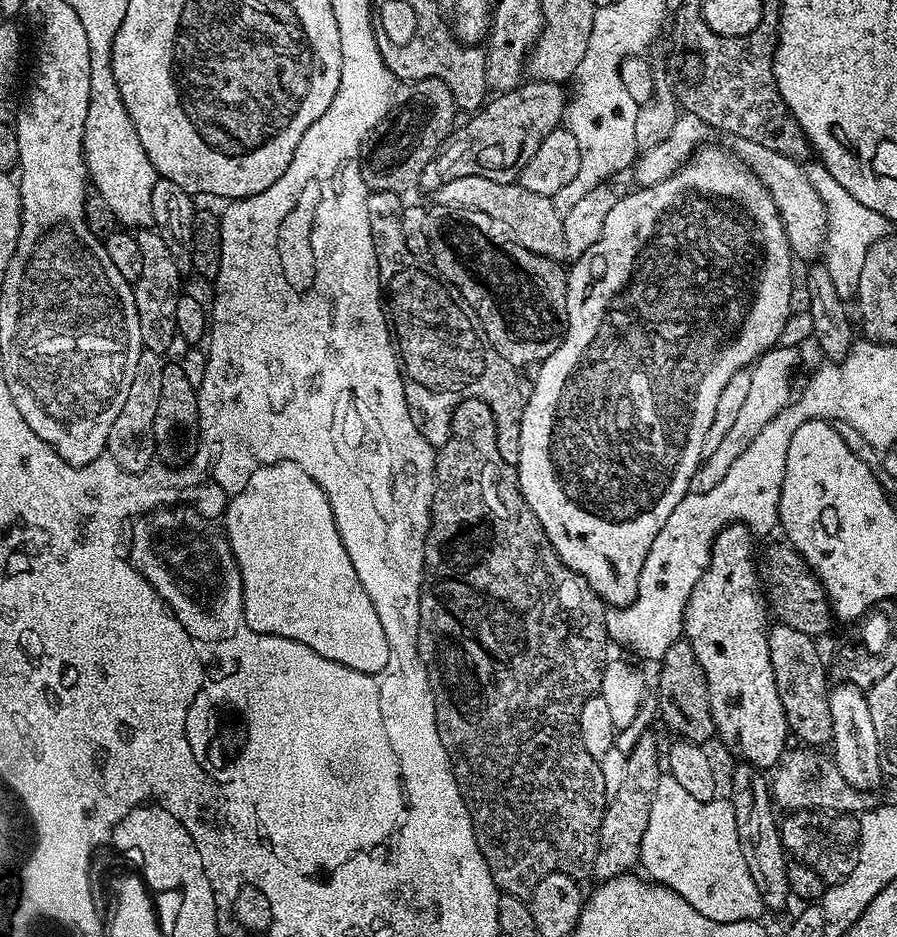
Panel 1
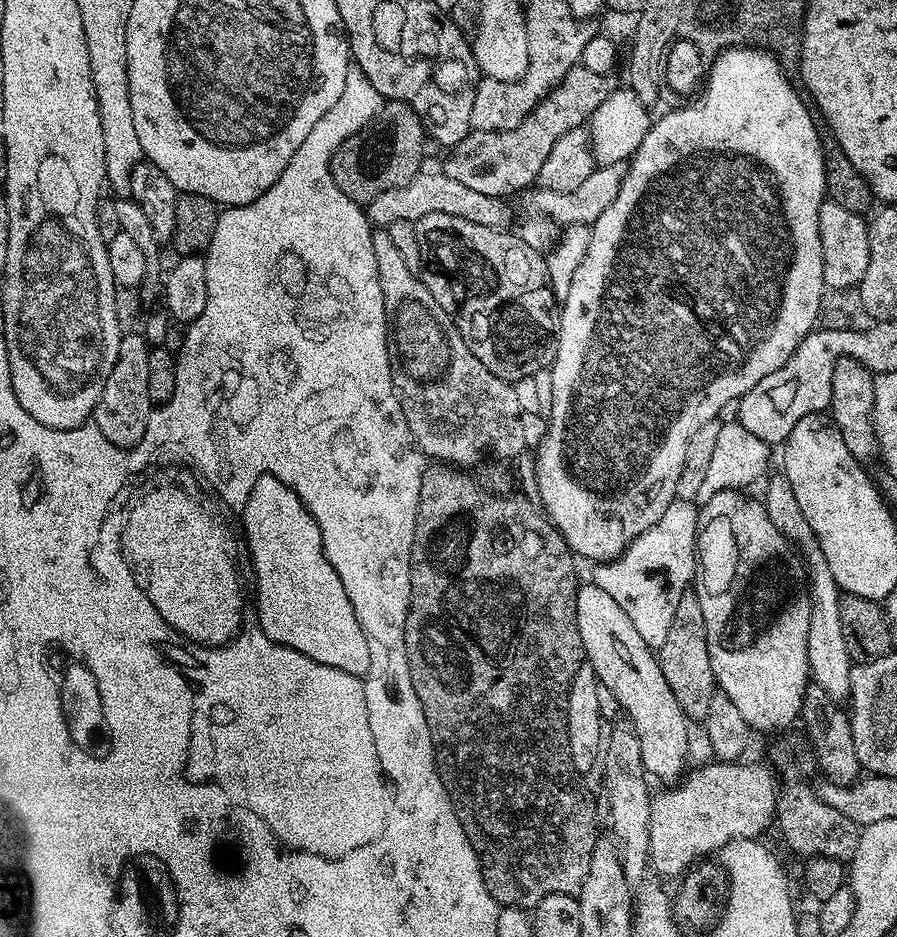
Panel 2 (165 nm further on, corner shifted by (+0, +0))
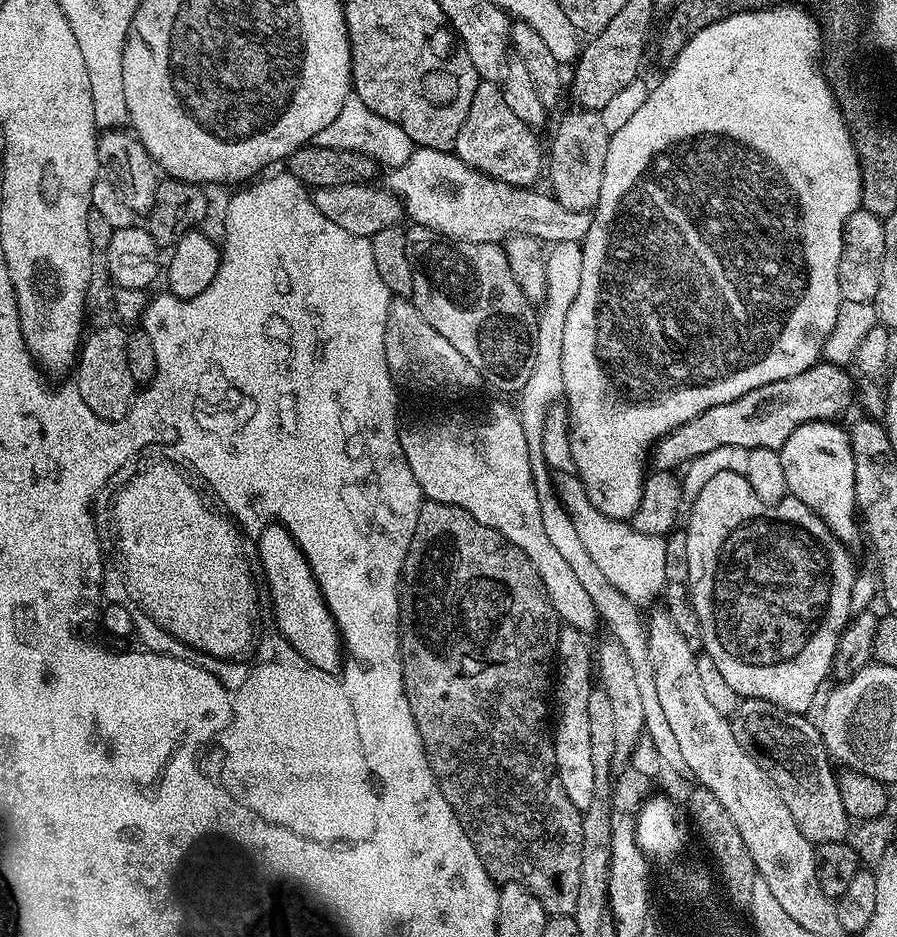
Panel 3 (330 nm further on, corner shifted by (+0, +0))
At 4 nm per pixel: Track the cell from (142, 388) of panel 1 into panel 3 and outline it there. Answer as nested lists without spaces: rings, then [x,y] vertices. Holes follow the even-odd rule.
[[[119,323],[116,324],[108,324],[97,332],[89,331],[83,337],[78,359],[74,365],[74,373],[76,372],[74,387],[82,394],[86,406],[94,410],[94,414],[98,414],[104,420],[120,422],[132,409],[138,385],[134,378],[130,378],[130,366],[126,363],[128,332]]]

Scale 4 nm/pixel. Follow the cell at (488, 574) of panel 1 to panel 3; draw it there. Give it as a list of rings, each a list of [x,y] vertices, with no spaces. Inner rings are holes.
[[[425,499],[420,505],[418,526],[414,526],[414,538],[408,547],[400,577],[400,665],[406,698],[410,702],[410,714],[414,714],[418,722],[426,758],[432,764],[437,786],[464,825],[476,853],[497,885],[520,884],[538,897],[549,916],[574,916],[582,877],[583,815],[581,809],[570,802],[564,789],[562,772],[560,776],[560,768],[556,765],[558,757],[554,728],[548,725],[548,695],[554,692],[554,665],[558,660],[556,637],[560,635],[561,627],[536,568],[522,550],[508,543],[495,528],[482,526],[482,522],[456,504]]]

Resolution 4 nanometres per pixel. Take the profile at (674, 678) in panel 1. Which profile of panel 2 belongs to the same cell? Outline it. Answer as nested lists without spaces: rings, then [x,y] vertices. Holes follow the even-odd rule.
[[[695,591],[682,594],[682,602],[678,602],[678,610],[674,610],[674,622],[670,622],[666,642],[662,642],[658,650],[658,659],[662,675],[666,682],[670,682],[670,690],[674,690],[674,698],[678,698],[678,706],[682,706],[685,716],[692,722],[704,721],[706,710],[710,710],[710,698],[714,698],[718,685],[710,666],[706,618],[702,618],[702,606]]]

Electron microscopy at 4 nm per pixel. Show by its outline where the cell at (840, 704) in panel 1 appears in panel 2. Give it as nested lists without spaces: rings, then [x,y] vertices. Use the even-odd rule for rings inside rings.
[[[782,474],[767,477],[768,485],[764,488],[762,503],[766,514],[770,514],[770,522],[778,526],[781,534],[794,545],[802,557],[806,569],[806,587],[810,598],[810,634],[808,635],[808,670],[811,683],[819,684],[822,690],[834,702],[847,701],[850,690],[850,674],[854,663],[846,650],[846,638],[842,638],[842,618],[840,617],[840,587],[834,582],[834,574],[830,565],[818,546],[818,538],[806,522],[806,514],[798,506],[798,498],[794,498],[794,489]]]

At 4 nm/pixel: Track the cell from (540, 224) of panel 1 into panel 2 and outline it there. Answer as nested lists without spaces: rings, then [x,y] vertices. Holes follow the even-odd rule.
[[[421,170],[415,178],[406,182],[406,186],[397,186],[395,190],[386,190],[386,194],[378,194],[378,198],[368,202],[366,211],[368,219],[376,226],[387,226],[403,220],[415,222],[426,218],[426,214],[454,214],[458,218],[466,218],[482,226],[504,228],[506,222],[500,204],[501,197],[478,194],[478,190],[462,186],[462,182],[450,178],[443,170]]]

